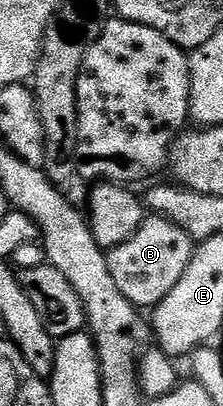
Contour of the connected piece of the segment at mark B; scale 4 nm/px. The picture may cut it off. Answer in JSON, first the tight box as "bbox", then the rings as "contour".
{"bbox":[106,213,195,309],"contour":[[[154,213],[142,222],[132,237],[128,237],[128,241],[106,251],[108,273],[112,273],[112,281],[116,281],[120,293],[124,293],[135,307],[153,309],[172,293],[172,289],[176,289],[176,281],[184,277],[184,269],[188,269],[192,261],[195,246],[195,239],[180,225],[161,213]]]}

